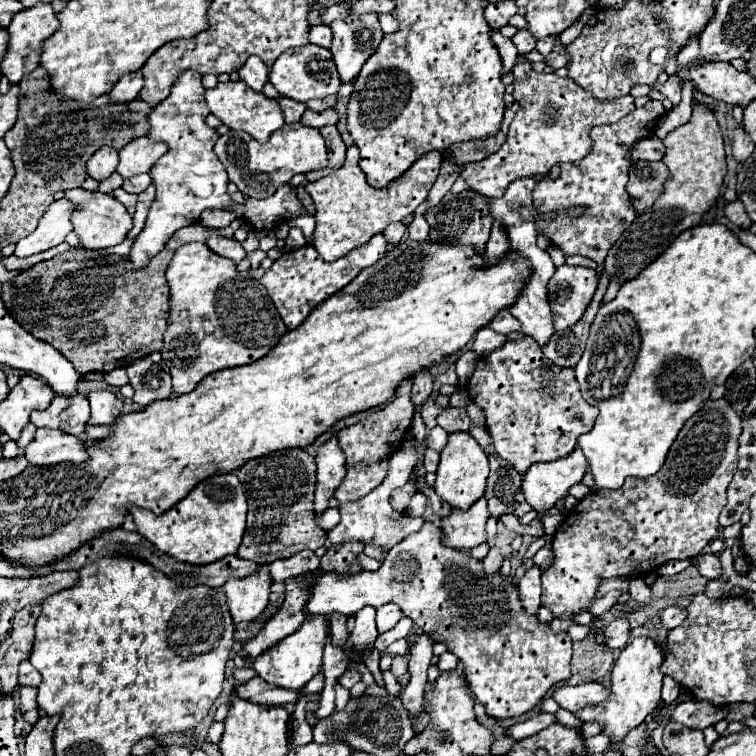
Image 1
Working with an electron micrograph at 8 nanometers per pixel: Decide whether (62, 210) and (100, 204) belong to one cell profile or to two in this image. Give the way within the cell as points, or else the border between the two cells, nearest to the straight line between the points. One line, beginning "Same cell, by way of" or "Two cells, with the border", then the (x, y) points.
Two cells, with the border (65, 196), (80, 206), (71, 218), (73, 231)

